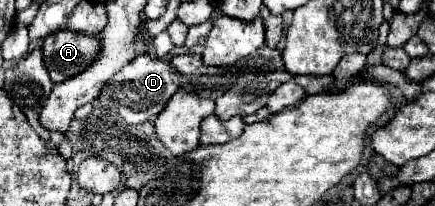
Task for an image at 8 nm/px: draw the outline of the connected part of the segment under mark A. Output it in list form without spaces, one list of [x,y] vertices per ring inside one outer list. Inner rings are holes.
[[[60,30],[44,38],[44,64],[50,76],[66,76],[80,74],[98,58],[102,32],[96,36],[86,32]]]

